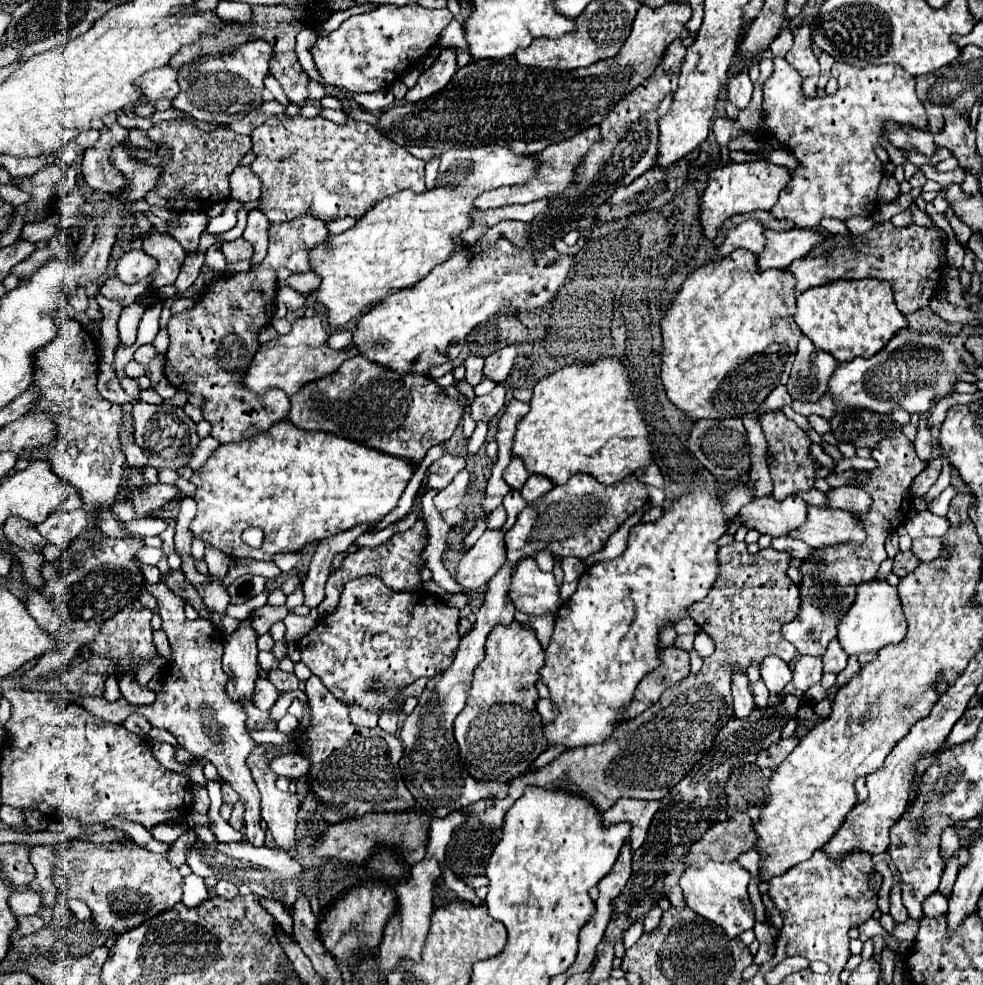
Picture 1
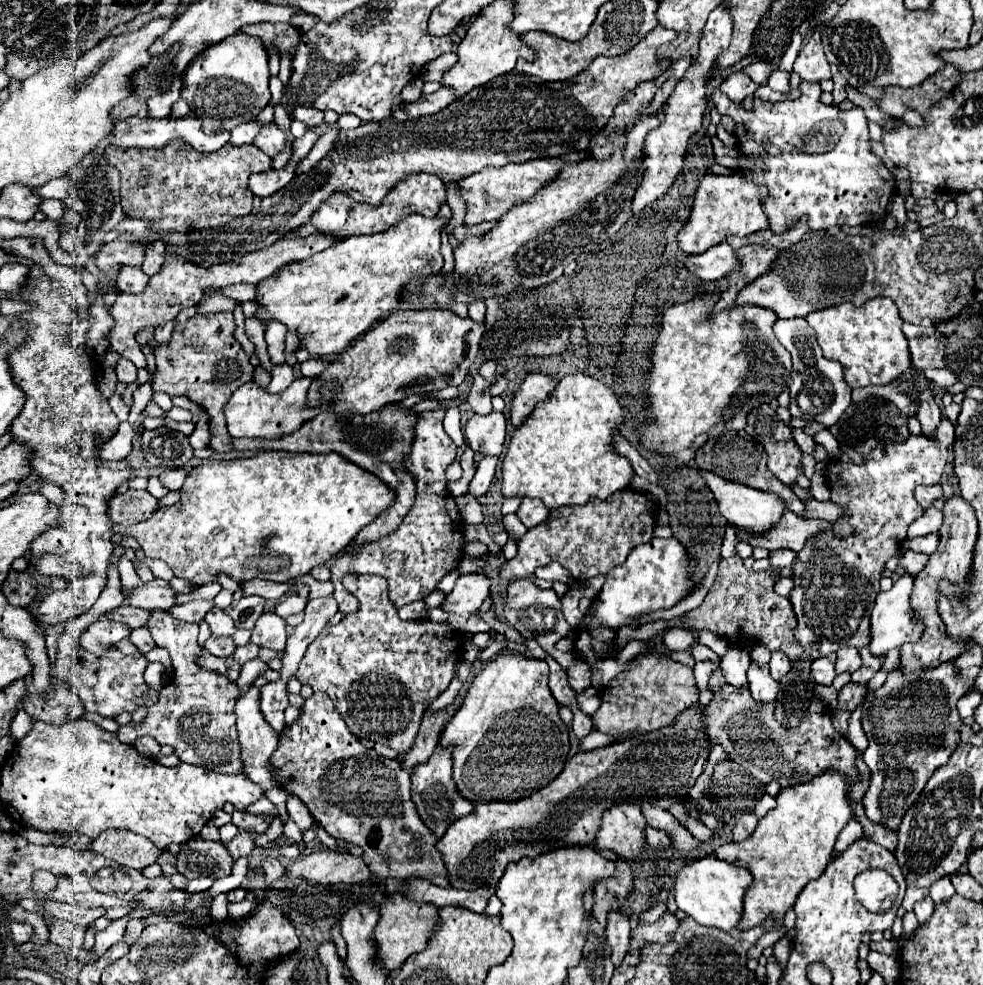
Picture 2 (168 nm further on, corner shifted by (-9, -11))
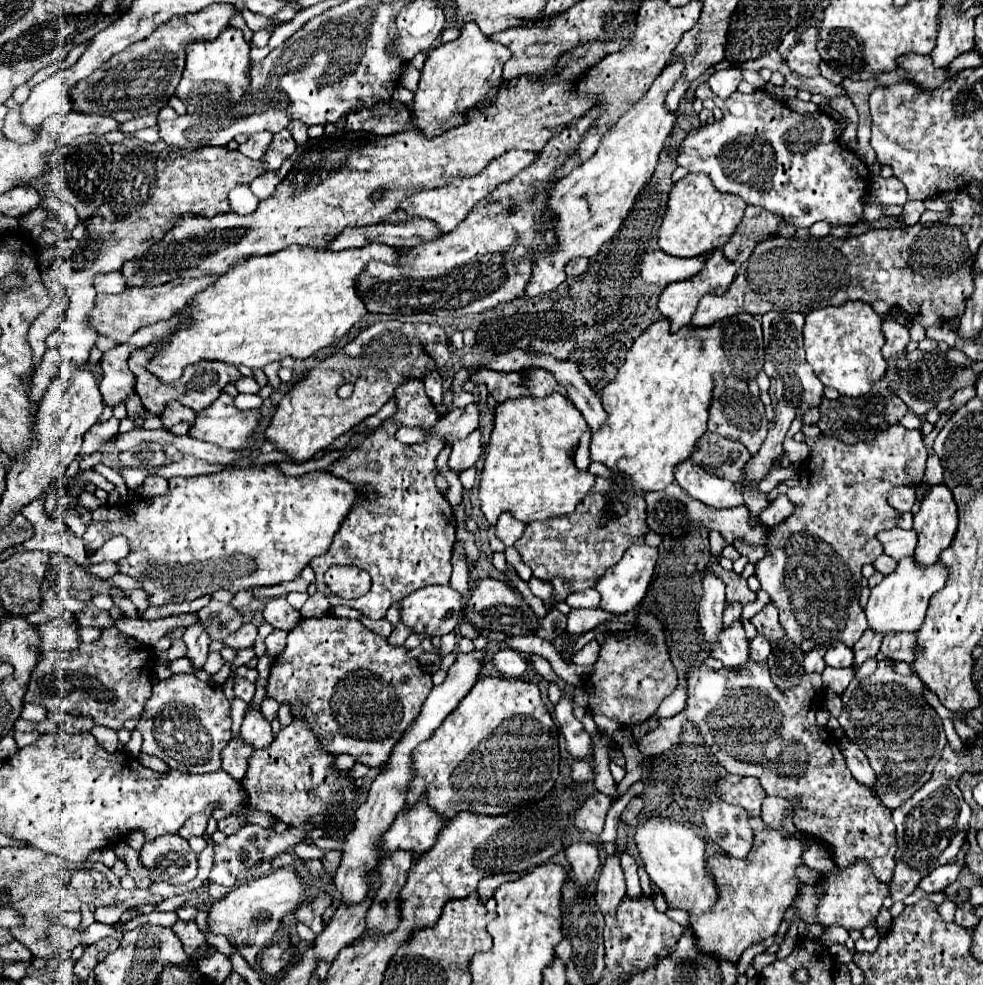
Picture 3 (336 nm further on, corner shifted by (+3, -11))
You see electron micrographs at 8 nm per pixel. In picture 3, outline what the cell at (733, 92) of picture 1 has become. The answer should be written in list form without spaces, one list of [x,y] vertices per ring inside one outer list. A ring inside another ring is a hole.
[[[728,68],[722,72],[714,72],[708,84],[714,94],[718,94],[720,98],[728,98],[738,88],[740,80],[742,80],[742,72],[738,68]]]

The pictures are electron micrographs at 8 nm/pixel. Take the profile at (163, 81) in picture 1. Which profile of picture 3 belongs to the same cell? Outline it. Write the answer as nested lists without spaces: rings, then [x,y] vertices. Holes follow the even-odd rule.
[[[76,110],[68,112],[66,116],[52,116],[48,118],[40,130],[54,136],[54,140],[60,144],[60,146],[66,146],[70,144],[76,136],[82,136],[82,134],[94,134],[94,136],[102,136],[106,132],[112,132],[112,130],[118,130],[118,122],[114,118],[108,118],[108,116],[88,116],[88,114],[78,114]]]

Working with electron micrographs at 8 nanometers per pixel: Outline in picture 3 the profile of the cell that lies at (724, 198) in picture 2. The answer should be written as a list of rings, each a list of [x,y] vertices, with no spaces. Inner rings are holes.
[[[686,174],[668,194],[666,212],[662,216],[662,226],[656,240],[658,248],[680,258],[692,258],[720,250],[742,222],[744,210],[746,202],[742,198],[736,198],[734,194],[720,194],[710,178],[702,174]]]

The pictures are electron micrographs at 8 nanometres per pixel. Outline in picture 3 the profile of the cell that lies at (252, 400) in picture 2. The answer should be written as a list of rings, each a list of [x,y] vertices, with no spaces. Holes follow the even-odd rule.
[[[222,392],[212,406],[196,414],[188,436],[226,450],[244,450],[252,442],[252,436],[258,428],[258,418],[258,410],[238,412],[234,398]]]

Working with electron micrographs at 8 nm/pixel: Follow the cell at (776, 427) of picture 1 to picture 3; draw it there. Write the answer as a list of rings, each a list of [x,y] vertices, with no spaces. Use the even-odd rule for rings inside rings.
[[[714,374],[714,398],[710,402],[710,418],[708,432],[716,432],[724,438],[742,442],[750,454],[756,454],[766,440],[766,414],[764,404],[758,396],[752,396],[748,384],[738,378],[726,378],[726,374]]]

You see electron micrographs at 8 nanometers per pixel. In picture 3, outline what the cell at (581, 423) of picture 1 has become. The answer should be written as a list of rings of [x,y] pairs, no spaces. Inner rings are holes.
[[[558,392],[546,398],[528,396],[528,398],[506,400],[498,404],[494,412],[494,428],[490,434],[488,452],[484,456],[484,468],[480,476],[480,488],[478,488],[480,510],[486,516],[488,524],[494,526],[502,512],[510,512],[514,518],[518,518],[524,524],[536,520],[542,522],[548,518],[574,512],[576,504],[582,502],[582,498],[594,486],[594,476],[590,472],[580,472],[574,466],[574,458],[570,458],[570,450],[578,444],[578,438],[582,436],[584,430],[586,430],[586,422],[578,412],[578,408],[574,408],[574,404],[570,404]]]

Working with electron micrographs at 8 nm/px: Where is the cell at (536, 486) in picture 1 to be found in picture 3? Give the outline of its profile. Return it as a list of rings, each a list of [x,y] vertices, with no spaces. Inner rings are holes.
[[[502,514],[498,524],[496,524],[496,536],[506,544],[506,546],[514,546],[514,542],[522,536],[524,532],[524,524],[518,522],[516,518],[512,518],[512,514]]]

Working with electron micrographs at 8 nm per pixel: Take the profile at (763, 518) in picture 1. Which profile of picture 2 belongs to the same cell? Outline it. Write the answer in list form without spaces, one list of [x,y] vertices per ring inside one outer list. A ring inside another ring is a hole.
[[[702,472],[702,476],[706,478],[706,484],[710,486],[710,490],[714,492],[720,514],[728,520],[728,524],[732,524],[748,534],[766,534],[768,530],[772,530],[780,522],[782,514],[786,512],[782,498],[776,498],[776,494],[754,490],[754,488],[738,484],[738,482],[728,482],[712,472]]]

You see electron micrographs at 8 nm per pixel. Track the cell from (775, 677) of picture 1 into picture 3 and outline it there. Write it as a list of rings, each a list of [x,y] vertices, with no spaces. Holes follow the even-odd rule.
[[[754,636],[750,642],[748,642],[748,650],[750,650],[750,658],[754,662],[758,660],[766,660],[768,654],[770,654],[770,642],[764,638],[764,636]]]

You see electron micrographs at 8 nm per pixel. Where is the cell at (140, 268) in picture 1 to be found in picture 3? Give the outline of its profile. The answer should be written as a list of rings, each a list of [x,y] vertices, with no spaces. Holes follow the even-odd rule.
[[[108,272],[108,274],[98,274],[94,278],[94,288],[100,294],[120,294],[126,284],[122,272]]]

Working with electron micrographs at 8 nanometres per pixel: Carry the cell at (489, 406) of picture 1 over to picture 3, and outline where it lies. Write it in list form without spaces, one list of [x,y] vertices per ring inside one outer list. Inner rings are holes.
[[[474,430],[468,438],[454,442],[452,454],[448,460],[448,468],[454,472],[462,472],[462,470],[468,470],[470,466],[474,466],[482,454],[480,446],[482,446],[480,430]]]

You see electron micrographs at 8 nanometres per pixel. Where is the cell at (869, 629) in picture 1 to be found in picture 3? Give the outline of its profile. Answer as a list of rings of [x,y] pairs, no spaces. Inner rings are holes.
[[[914,556],[900,558],[896,570],[892,574],[886,574],[884,580],[878,586],[874,586],[870,592],[866,604],[868,626],[880,634],[918,632],[924,622],[928,600],[932,598],[932,594],[944,588],[946,578],[948,578],[948,570],[946,566],[942,566],[940,560],[934,562],[934,566],[918,566],[918,562],[914,562]]]

